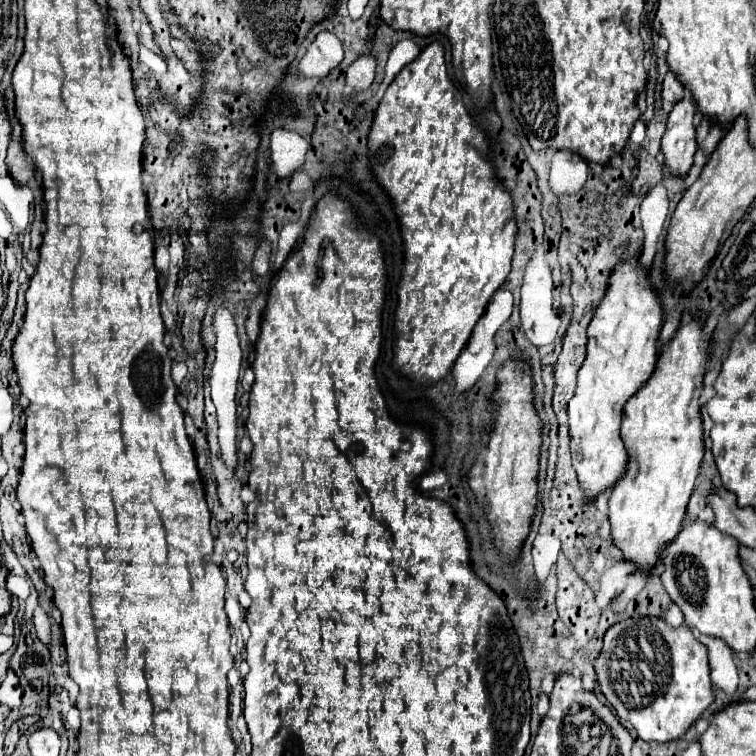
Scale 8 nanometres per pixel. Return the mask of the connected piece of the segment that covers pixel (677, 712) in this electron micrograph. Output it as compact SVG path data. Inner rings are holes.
M634 617L610 627L596 661L596 673L618 719L630 721L644 741L666 743L682 737L714 701L706 645L688 627L674 629L660 619Z

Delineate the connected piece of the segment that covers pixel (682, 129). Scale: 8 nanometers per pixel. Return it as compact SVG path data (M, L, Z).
M694 99L676 103L668 115L666 133L662 137L662 155L670 175L686 175L694 163L694 153L698 149L694 117Z

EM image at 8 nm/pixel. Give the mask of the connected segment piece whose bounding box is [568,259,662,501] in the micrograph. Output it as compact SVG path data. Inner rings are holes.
M622 259L610 275L610 285L588 327L588 355L578 371L578 387L568 403L572 467L584 491L584 501L612 489L626 471L628 453L620 437L622 409L638 393L656 367L656 343L662 327L662 307L638 259Z

